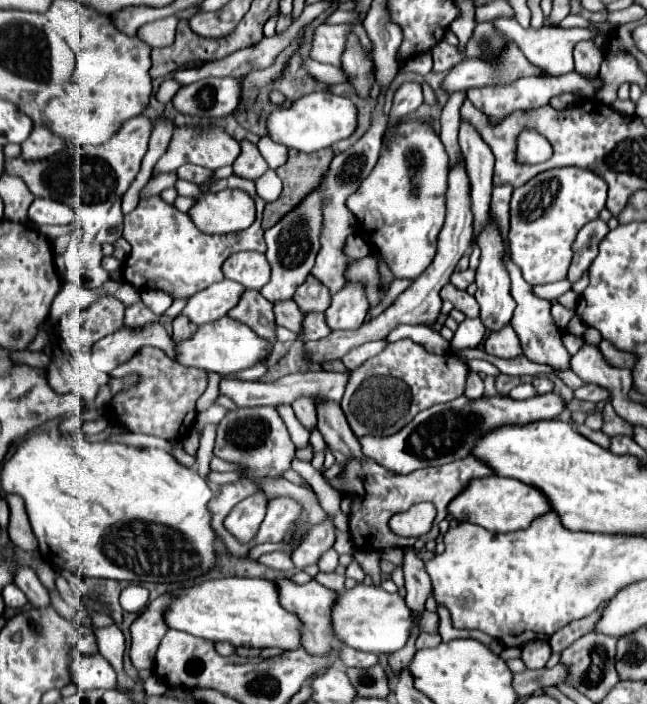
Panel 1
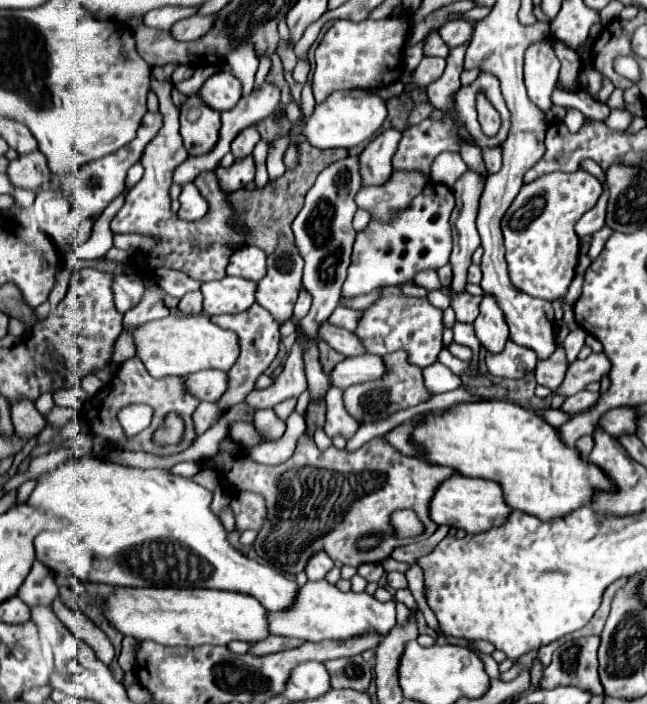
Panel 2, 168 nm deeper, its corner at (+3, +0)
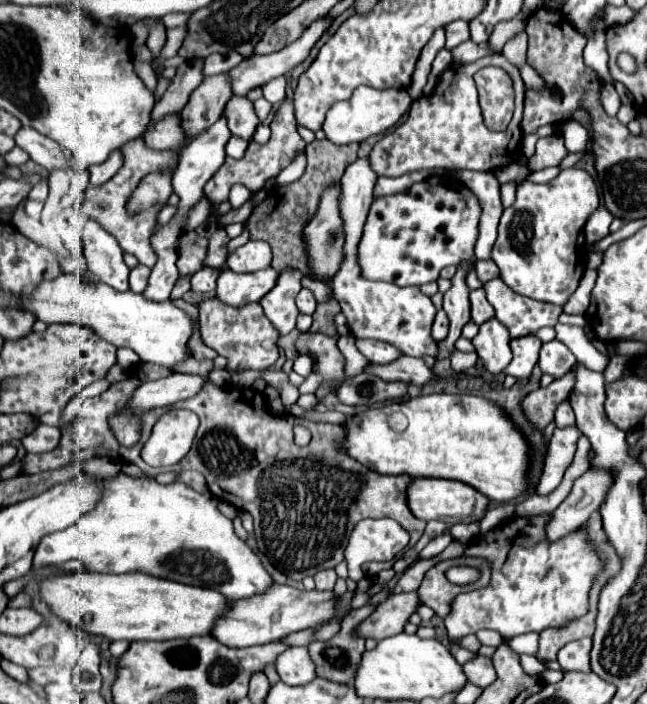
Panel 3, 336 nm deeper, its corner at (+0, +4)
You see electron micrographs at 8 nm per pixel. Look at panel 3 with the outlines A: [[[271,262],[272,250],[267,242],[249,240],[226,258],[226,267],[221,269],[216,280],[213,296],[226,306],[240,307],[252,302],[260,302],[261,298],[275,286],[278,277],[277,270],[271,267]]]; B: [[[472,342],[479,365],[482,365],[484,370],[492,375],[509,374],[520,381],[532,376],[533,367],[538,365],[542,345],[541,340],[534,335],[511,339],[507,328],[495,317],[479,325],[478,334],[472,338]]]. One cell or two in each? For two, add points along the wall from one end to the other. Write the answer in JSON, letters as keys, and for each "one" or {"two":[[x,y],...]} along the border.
{"A":{"two":[[226,267],[237,272],[251,272],[270,267]]},"B":{"two":[[512,339],[509,342],[511,358],[503,368],[503,373]]}}

